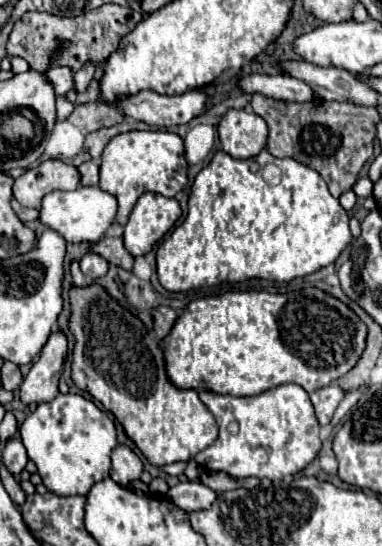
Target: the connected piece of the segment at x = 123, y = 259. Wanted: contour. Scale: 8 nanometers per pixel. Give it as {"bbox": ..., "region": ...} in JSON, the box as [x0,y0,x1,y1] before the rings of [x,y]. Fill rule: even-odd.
{"bbox":[92,237,134,271],"region":[[[108,237],[108,239],[98,241],[92,247],[92,253],[102,255],[110,265],[116,265],[120,269],[126,269],[126,271],[134,269],[134,257],[124,249],[122,239],[118,239],[118,237]]]}

